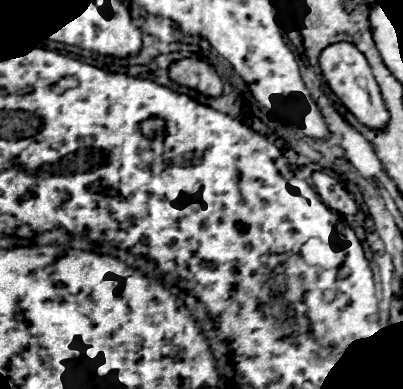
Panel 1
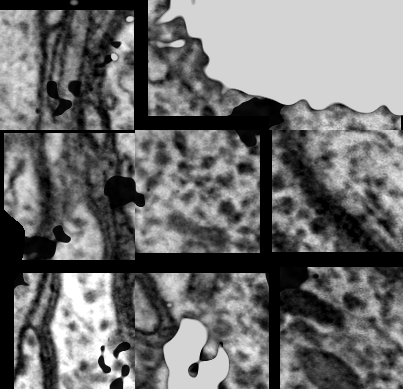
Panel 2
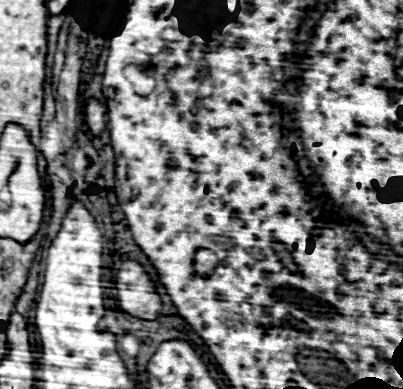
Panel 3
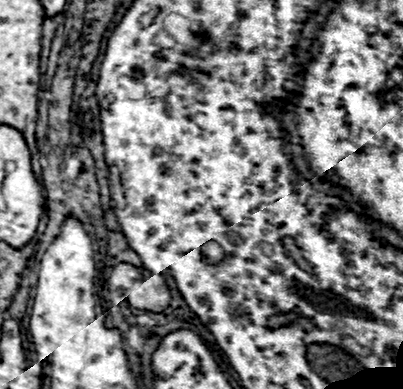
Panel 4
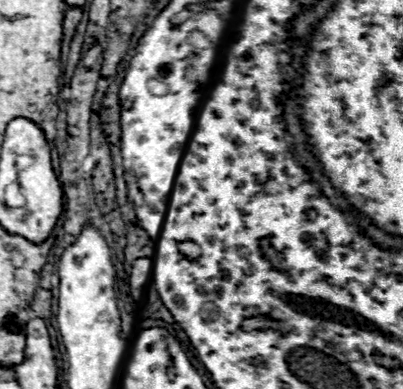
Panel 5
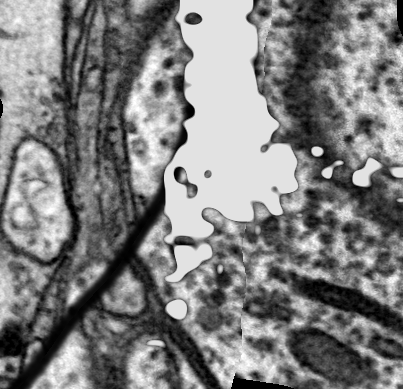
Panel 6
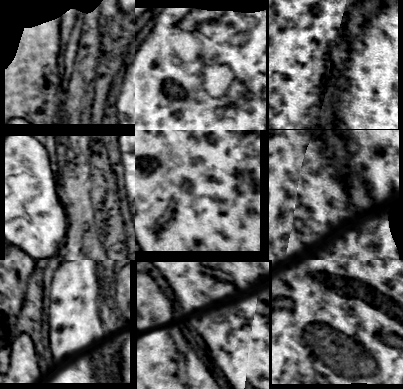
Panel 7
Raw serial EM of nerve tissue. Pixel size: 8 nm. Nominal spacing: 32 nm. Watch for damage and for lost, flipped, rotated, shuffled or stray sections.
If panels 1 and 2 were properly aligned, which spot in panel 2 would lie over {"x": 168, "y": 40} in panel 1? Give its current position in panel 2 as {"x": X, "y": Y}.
{"x": 138, "y": 352}

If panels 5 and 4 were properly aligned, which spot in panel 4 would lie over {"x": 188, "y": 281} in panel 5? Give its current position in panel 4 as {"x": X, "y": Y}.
{"x": 212, "y": 279}

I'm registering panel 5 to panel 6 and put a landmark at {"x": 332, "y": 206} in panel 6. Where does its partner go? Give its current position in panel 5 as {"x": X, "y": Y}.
{"x": 327, "y": 222}

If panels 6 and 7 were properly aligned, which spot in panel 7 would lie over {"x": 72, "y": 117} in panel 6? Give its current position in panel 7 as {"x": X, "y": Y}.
{"x": 62, "y": 101}

